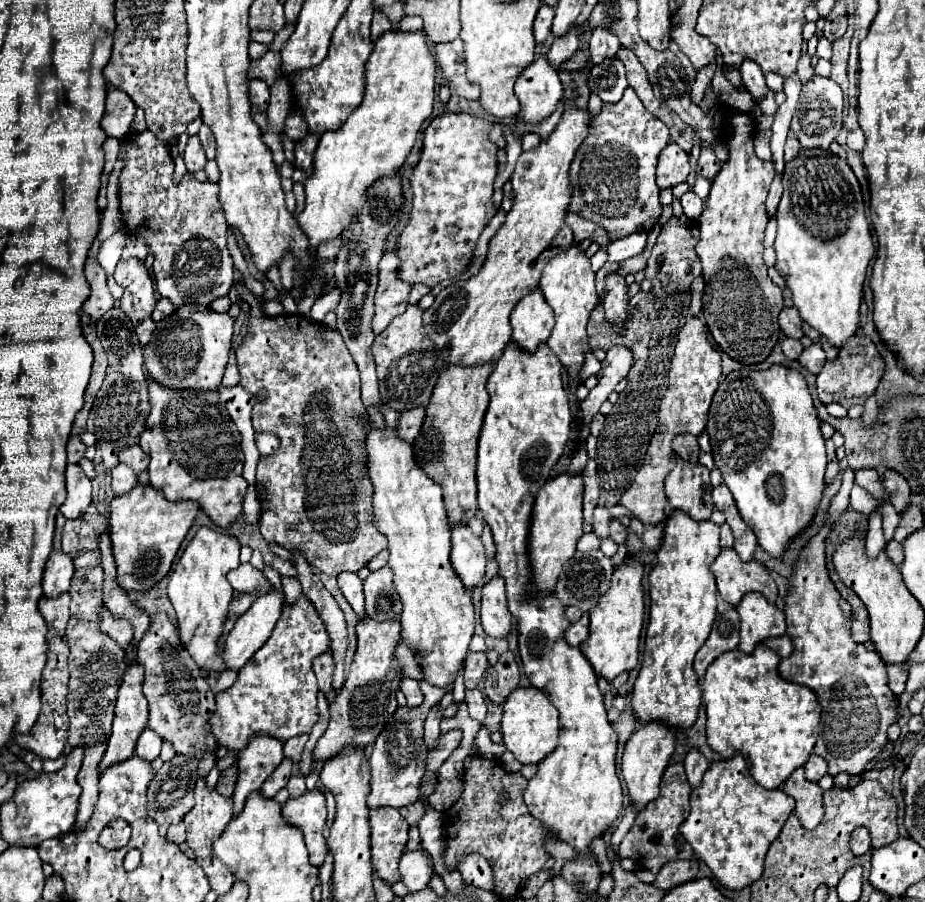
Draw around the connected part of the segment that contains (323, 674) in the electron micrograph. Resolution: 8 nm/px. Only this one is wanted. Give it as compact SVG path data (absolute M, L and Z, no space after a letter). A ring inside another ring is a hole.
M326 651L320 657L316 657L314 663L312 663L312 669L316 673L320 691L326 693L326 697L332 697L334 695L334 691L332 691L332 675L334 675L334 659L332 659L332 653Z

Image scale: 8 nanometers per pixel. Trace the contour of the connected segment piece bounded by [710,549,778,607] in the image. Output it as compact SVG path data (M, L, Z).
M722 549L710 569L716 577L716 585L722 599L734 607L750 591L762 593L772 605L778 597L776 583L772 581L768 569L758 561L740 561L734 549Z

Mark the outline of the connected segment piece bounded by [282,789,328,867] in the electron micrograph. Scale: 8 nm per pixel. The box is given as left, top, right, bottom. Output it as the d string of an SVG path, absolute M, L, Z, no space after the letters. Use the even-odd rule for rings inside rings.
M320 789L304 791L300 797L288 799L282 805L282 815L288 823L298 827L304 833L304 841L308 847L310 863L322 867L324 857L328 853L324 841L324 825L326 825L326 799Z

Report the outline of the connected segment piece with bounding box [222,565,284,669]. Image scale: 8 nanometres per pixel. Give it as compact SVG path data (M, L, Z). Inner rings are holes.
M269 565L264 566L262 573L270 581L270 585L276 587L276 589L270 591L270 593L266 593L266 595L262 595L262 597L258 597L252 603L252 607L242 617L238 617L234 629L228 633L226 643L224 643L224 651L222 651L222 655L226 657L228 669L240 669L242 665L246 665L246 661L250 661L250 657L268 641L268 637L270 637L270 633L272 633L278 617L282 615L284 591L281 586L280 574Z

